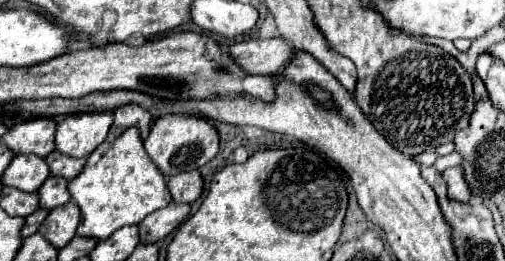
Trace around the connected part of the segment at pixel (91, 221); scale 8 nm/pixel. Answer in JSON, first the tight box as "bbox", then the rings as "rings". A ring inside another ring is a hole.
{"bbox":[68,126,172,240],"rings":[[[136,126],[118,136],[116,142],[102,142],[88,156],[88,162],[80,176],[70,180],[68,190],[82,210],[78,234],[98,240],[106,240],[122,226],[140,224],[150,212],[166,208],[172,202],[166,178],[148,158],[140,138],[140,128]]]}

